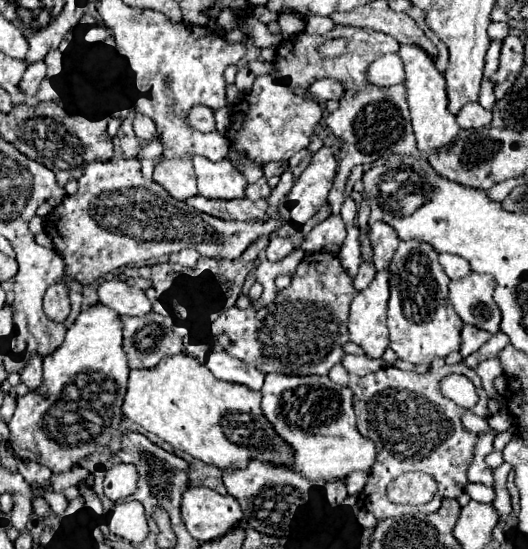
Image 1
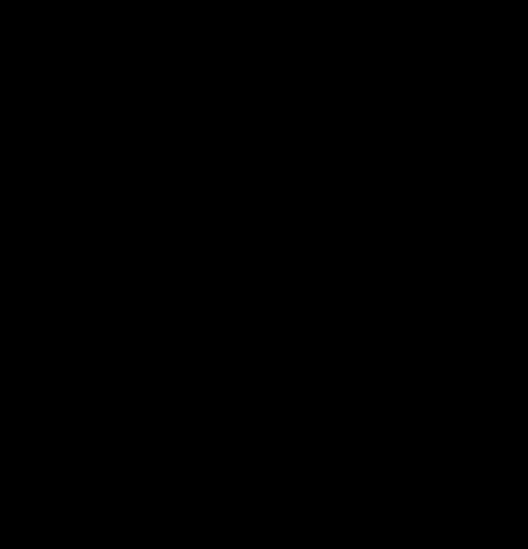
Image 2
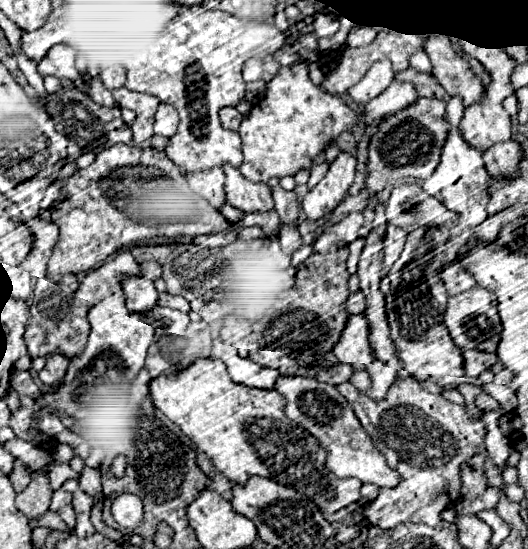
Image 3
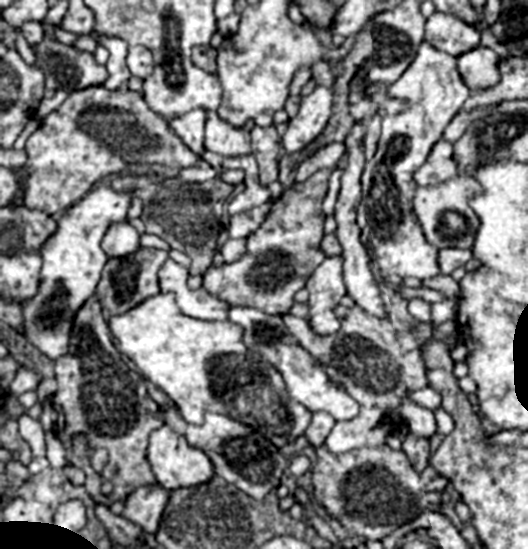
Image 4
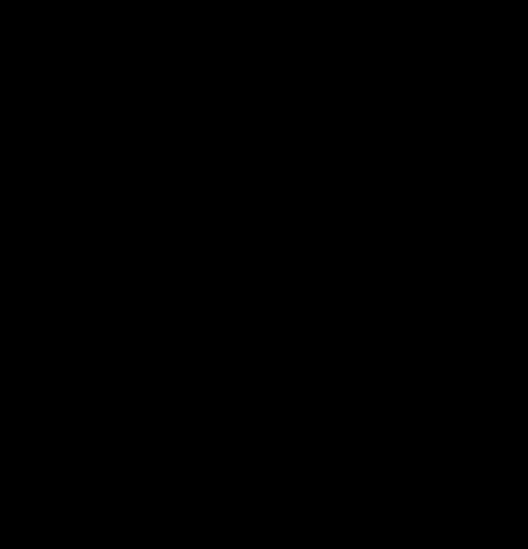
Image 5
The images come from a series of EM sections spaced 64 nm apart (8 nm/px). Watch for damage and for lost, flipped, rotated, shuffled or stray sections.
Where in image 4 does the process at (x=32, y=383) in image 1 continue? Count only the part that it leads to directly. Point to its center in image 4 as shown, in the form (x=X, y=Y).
(x=11, y=313)

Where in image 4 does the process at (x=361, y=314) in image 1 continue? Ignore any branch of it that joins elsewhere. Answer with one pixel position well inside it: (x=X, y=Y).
(x=327, y=286)

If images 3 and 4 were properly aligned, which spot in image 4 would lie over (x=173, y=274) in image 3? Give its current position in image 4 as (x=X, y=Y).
(x=150, y=211)

